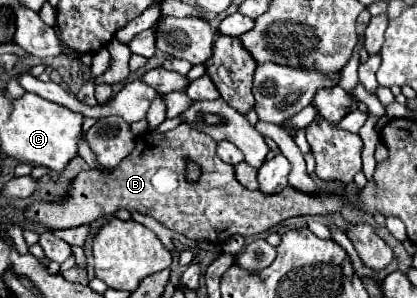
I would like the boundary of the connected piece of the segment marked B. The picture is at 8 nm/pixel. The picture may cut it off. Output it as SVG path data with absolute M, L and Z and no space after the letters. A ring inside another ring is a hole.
M181 124L165 134L143 132L139 134L133 152L109 174L87 170L71 182L71 192L63 202L39 202L33 204L25 216L31 222L45 224L47 228L75 228L89 224L105 214L115 214L119 208L129 212L141 212L153 216L169 230L181 232L191 240L207 240L211 244L223 244L229 236L257 236L291 216L303 214L331 214L345 204L339 196L301 196L293 188L285 188L279 196L261 196L257 190L243 188L233 176L233 166L225 164L215 154L217 142L189 124ZM185 160L193 160L203 168L197 184L185 182Z

